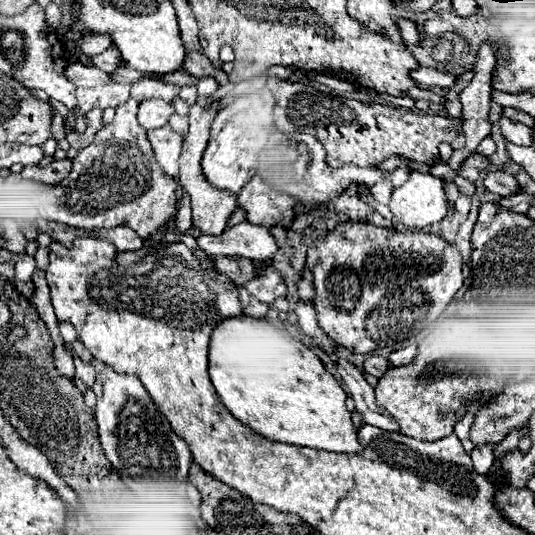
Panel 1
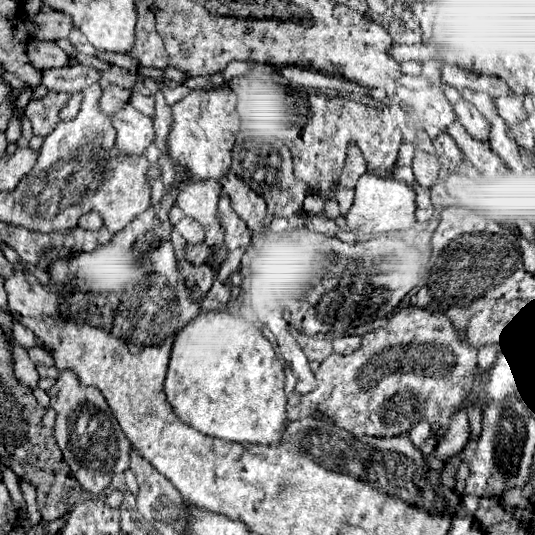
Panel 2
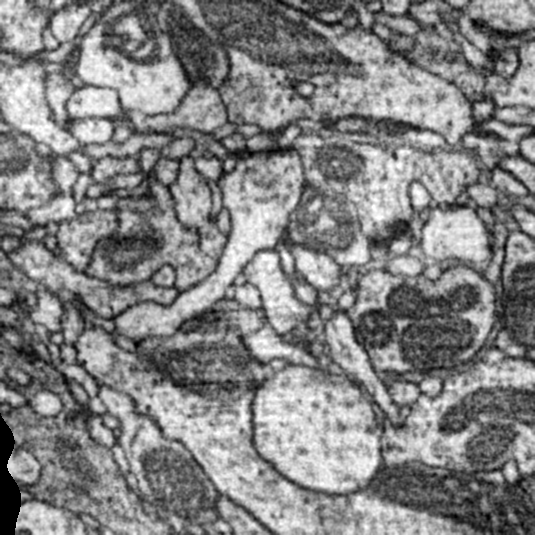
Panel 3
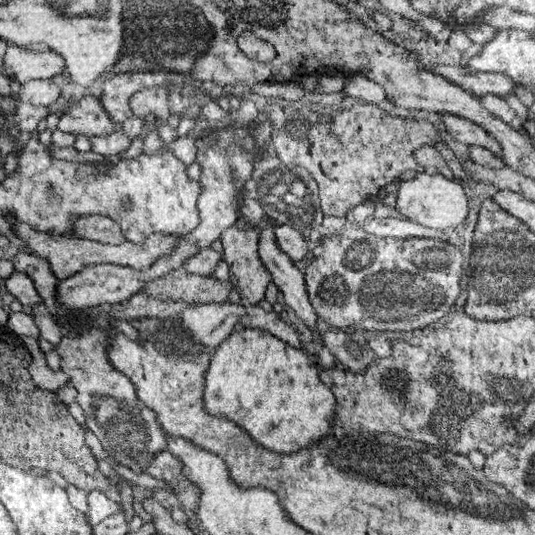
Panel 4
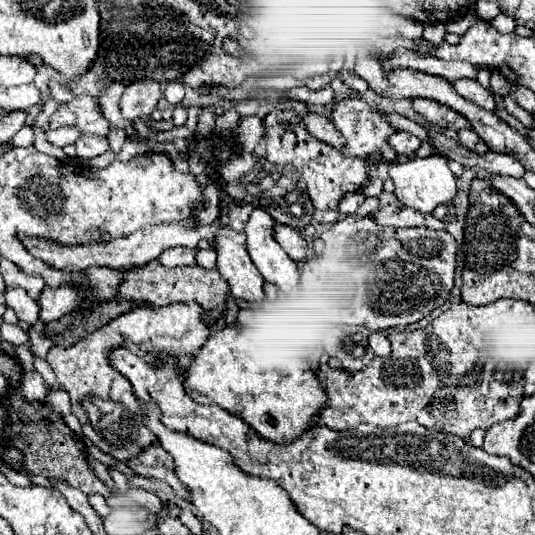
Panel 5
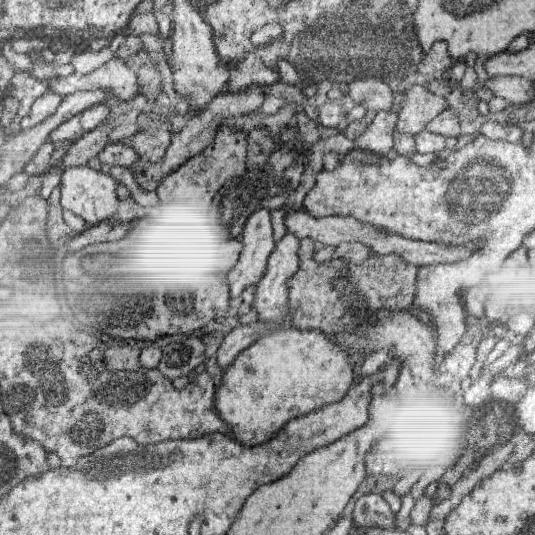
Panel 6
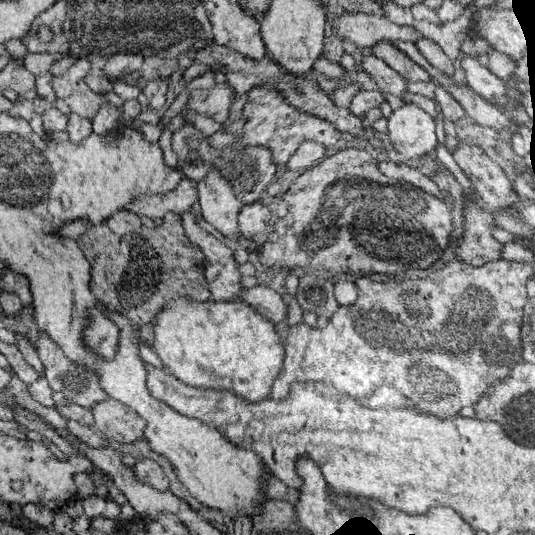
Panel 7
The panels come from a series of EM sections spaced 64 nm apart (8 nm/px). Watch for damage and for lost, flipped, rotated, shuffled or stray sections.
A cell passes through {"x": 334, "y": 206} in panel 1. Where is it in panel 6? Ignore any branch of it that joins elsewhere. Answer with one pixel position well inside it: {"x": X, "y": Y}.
{"x": 104, "y": 232}

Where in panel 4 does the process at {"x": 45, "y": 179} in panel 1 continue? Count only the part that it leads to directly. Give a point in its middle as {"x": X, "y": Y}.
{"x": 151, "y": 195}

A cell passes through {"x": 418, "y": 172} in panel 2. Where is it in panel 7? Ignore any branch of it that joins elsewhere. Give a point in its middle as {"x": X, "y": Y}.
{"x": 364, "y": 100}

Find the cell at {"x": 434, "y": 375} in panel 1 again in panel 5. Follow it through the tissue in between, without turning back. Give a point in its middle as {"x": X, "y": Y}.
{"x": 464, "y": 371}

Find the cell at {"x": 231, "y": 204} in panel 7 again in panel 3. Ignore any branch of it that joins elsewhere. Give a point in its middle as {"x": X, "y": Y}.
{"x": 351, "y": 356}

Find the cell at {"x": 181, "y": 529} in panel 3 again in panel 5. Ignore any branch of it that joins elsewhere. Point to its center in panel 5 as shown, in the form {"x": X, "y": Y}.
{"x": 114, "y": 422}

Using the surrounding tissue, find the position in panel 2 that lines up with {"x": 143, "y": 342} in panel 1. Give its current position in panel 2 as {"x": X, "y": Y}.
{"x": 108, "y": 361}

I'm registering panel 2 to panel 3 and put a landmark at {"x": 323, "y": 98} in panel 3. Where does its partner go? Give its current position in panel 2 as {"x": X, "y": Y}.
{"x": 264, "y": 43}

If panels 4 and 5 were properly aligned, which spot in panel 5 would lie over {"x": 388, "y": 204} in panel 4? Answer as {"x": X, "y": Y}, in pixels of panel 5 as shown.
{"x": 379, "y": 192}

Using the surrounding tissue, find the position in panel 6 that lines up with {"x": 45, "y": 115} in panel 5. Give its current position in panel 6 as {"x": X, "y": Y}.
{"x": 468, "y": 107}

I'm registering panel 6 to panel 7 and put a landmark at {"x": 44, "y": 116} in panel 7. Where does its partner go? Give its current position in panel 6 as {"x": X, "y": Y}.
{"x": 445, "y": 137}

